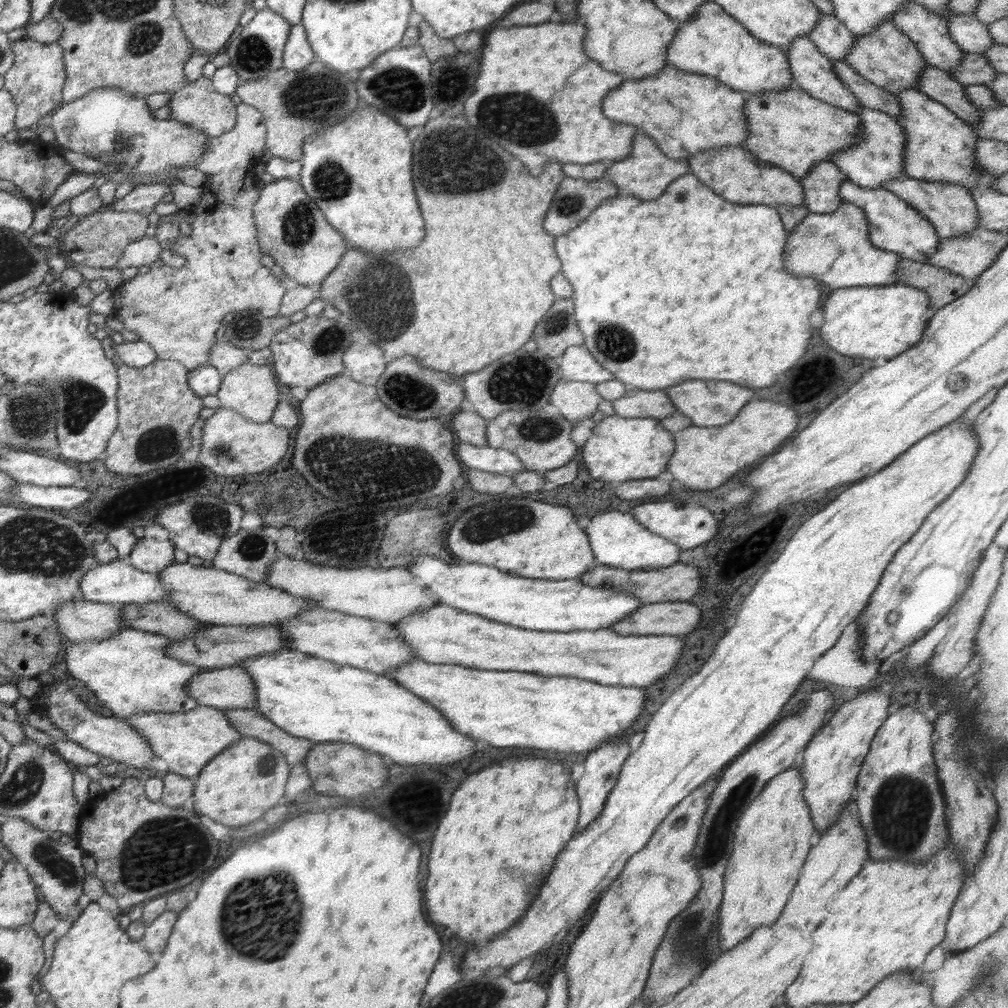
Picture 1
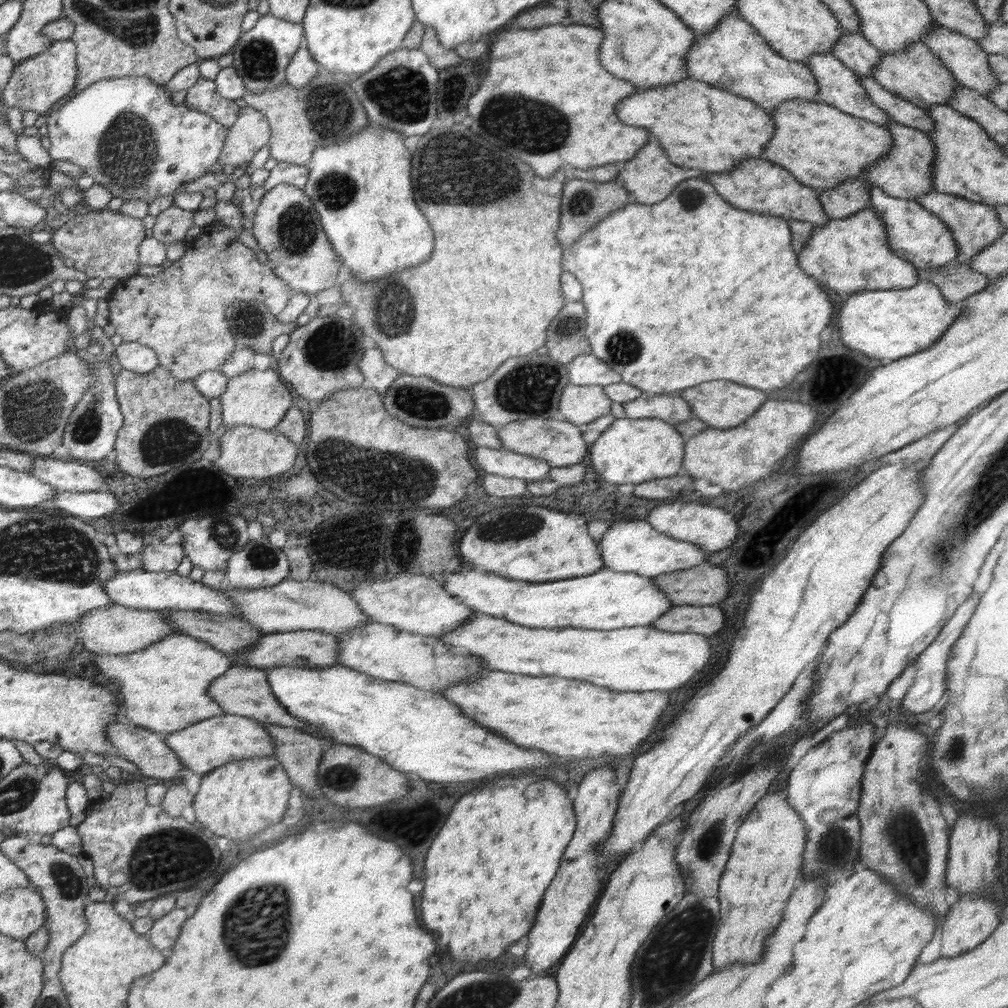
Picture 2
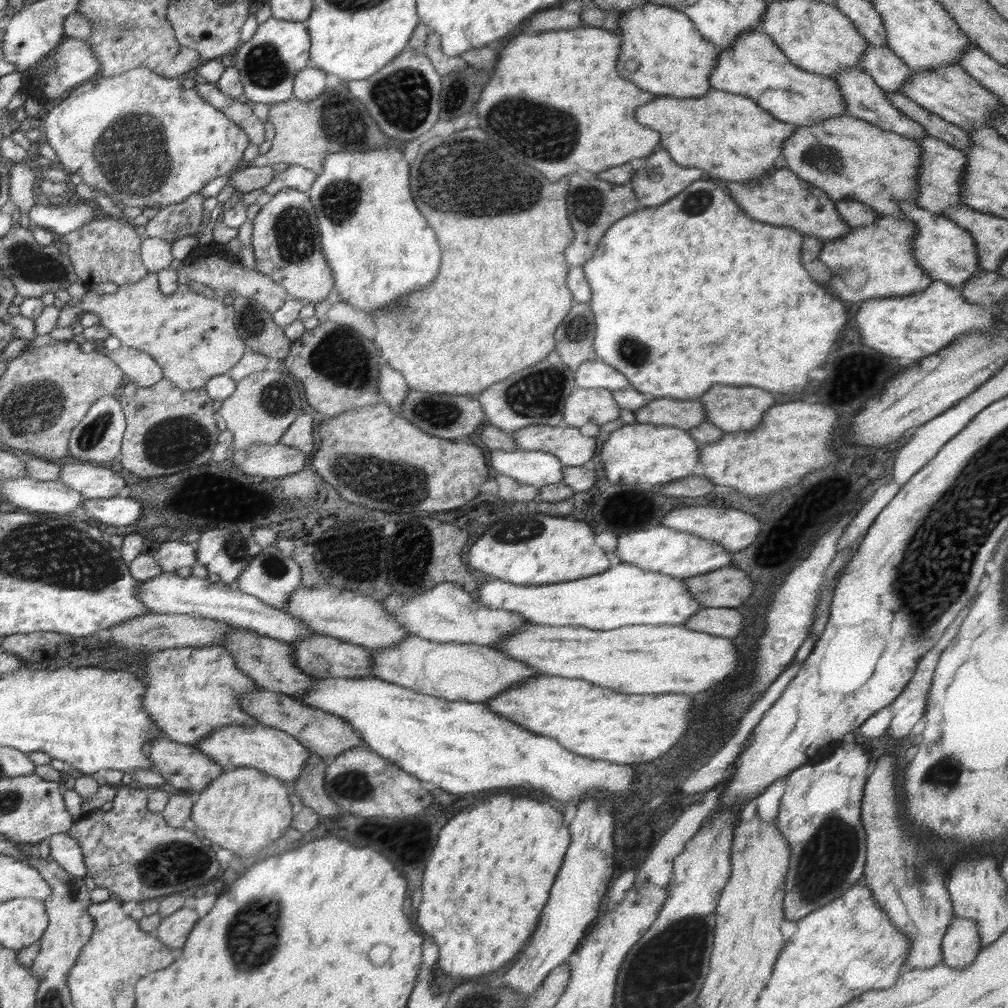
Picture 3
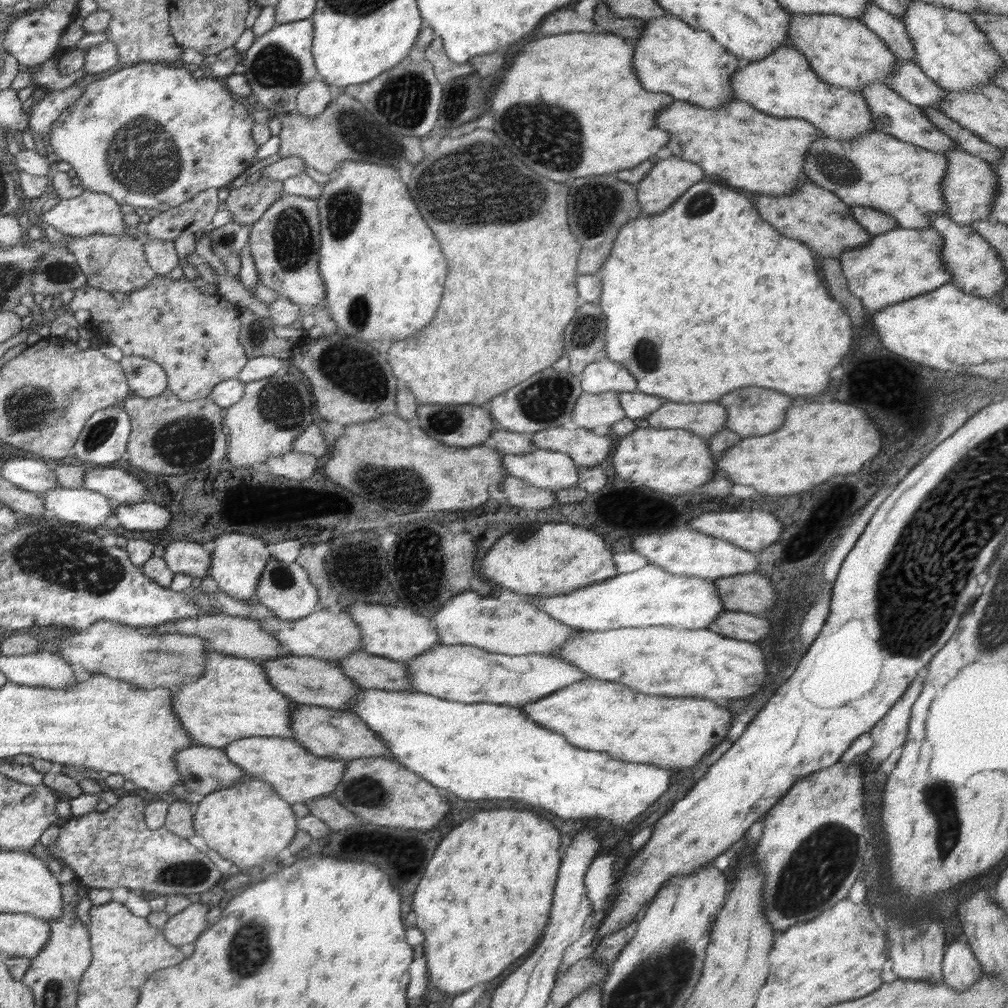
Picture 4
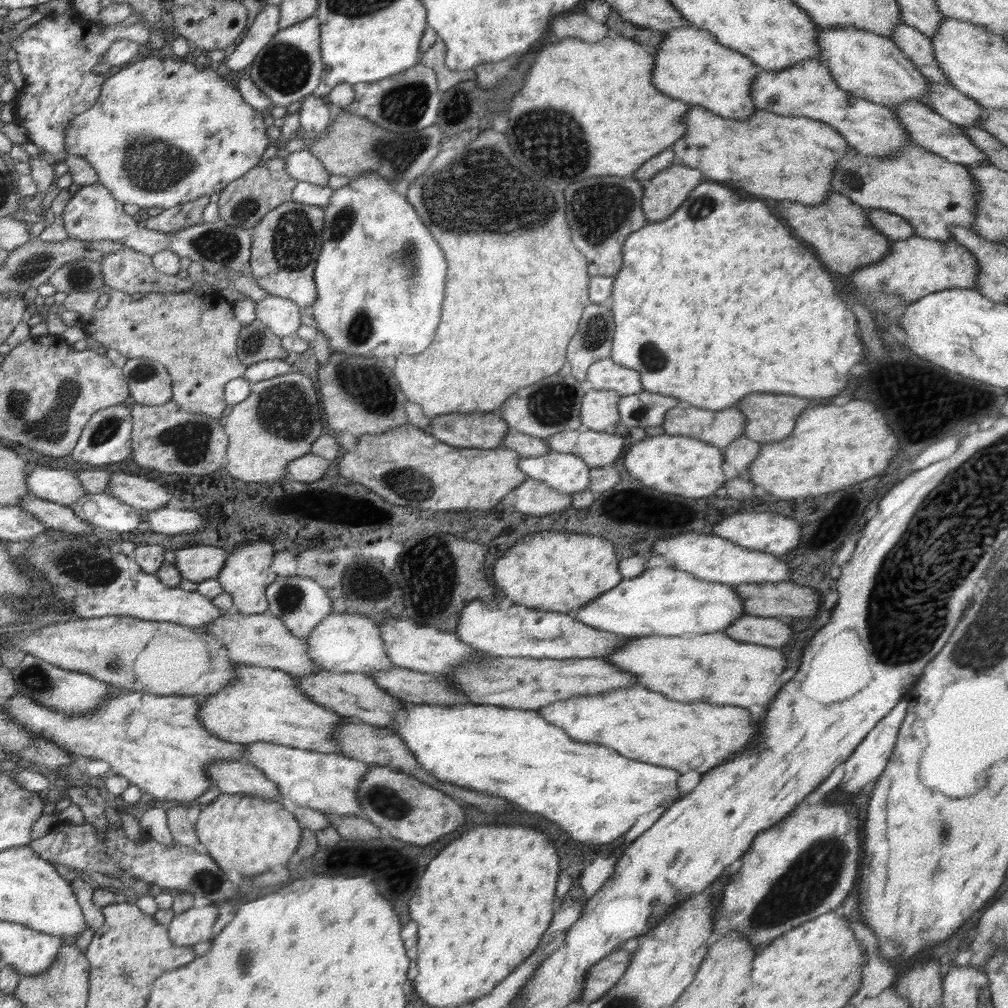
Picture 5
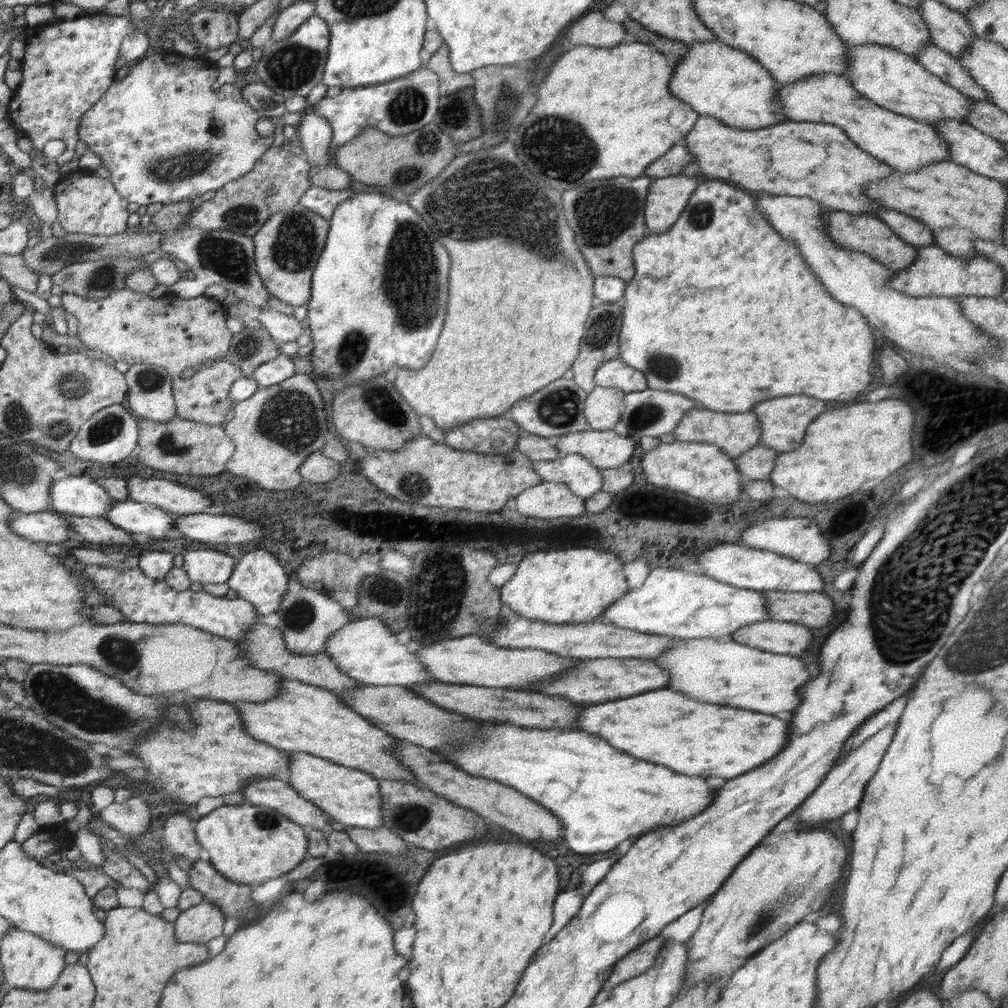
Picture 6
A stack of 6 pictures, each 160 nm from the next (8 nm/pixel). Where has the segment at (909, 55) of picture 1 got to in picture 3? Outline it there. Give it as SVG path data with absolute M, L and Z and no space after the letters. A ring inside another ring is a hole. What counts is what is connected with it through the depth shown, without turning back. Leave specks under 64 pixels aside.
M959 65L940 66L934 72L914 71L905 80L901 93L932 114L962 127L968 133L976 130L976 127L990 127L989 122L997 119L997 110L1005 105L975 78L966 74Z

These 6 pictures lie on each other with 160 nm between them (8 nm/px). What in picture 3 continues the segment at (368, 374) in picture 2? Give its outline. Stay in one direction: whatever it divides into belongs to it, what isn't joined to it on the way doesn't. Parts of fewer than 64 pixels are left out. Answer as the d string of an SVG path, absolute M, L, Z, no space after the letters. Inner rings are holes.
M382 364L378 374L378 391L376 395L380 397L380 400L384 400L384 402L389 404L388 407L390 407L394 414L400 413L402 398L409 391L408 384L404 382L404 376L400 372L392 370L386 364Z

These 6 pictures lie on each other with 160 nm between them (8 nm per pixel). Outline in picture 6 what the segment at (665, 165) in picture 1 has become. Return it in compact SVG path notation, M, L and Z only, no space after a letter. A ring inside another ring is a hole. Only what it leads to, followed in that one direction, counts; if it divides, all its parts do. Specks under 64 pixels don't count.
M682 173L656 179L656 182L652 183L651 190L648 193L648 230L652 231L652 234L665 233L668 228L680 218L680 213L684 210L686 204L688 204L689 198L692 196L692 193L696 190L697 186L698 184L696 183L696 178L694 176L689 177Z

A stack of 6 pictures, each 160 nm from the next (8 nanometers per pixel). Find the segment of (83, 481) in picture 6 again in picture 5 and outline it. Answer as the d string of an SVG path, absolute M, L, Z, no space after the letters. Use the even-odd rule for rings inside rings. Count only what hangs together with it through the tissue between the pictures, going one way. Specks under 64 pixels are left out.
M37 465L28 473L28 491L41 500L66 506L76 504L76 500L88 494L74 471Z

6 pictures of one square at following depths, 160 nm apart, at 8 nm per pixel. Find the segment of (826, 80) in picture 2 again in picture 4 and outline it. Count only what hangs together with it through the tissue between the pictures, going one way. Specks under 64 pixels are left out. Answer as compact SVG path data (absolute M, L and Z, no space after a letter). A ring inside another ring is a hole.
M873 82L857 92L867 102L874 131L880 131L898 138L900 141L909 142L910 144L942 154L945 154L950 149L958 149L957 144L950 137L940 132L928 120L928 117L921 111L921 107L904 100L904 98L886 84Z

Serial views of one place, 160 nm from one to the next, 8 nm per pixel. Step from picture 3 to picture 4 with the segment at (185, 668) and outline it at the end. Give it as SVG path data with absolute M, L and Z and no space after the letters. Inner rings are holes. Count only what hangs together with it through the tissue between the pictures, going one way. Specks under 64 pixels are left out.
M214 651L206 653L205 659L206 664L201 678L187 684L182 683L172 689L174 693L172 710L175 710L183 729L191 735L195 744L222 749L232 741L246 737L280 737L295 740L295 734L291 731L291 714L299 703L271 685L261 662Z

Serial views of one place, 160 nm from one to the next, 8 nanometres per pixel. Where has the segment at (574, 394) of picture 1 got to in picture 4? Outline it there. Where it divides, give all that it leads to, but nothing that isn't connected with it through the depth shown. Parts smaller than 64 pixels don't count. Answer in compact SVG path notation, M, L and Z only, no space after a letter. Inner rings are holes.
M582 393L575 402L571 412L572 425L584 428L596 428L600 424L616 424L626 416L625 410L618 402L618 393L592 394Z

